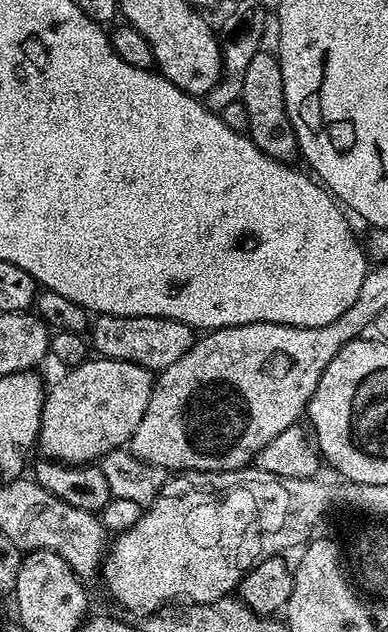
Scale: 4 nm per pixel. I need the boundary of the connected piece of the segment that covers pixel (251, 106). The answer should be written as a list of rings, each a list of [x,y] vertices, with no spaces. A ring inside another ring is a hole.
[[[259,49],[251,57],[243,77],[242,92],[239,101],[244,103],[248,117],[248,137],[263,152],[279,162],[295,163],[298,158],[296,133],[290,124],[284,99],[284,81],[279,57],[270,51]]]

